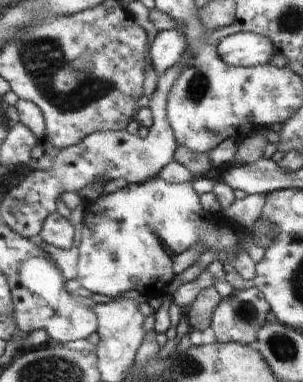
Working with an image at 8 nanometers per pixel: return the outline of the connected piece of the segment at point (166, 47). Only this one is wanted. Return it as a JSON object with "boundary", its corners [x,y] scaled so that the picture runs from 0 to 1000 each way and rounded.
{"boundary":[[[597,73],[528,81],[498,123],[498,149],[515,191],[538,191],[581,168],[620,120],[624,105]]]}

